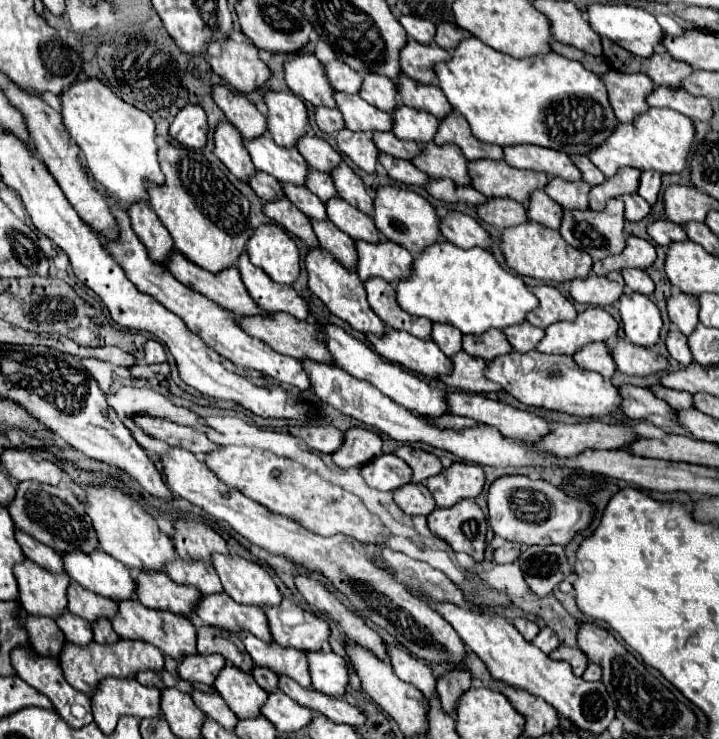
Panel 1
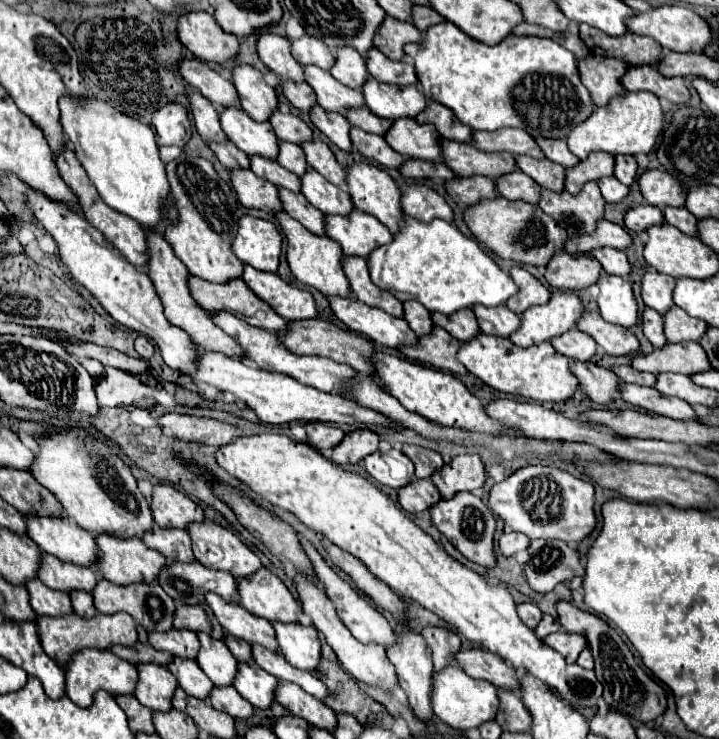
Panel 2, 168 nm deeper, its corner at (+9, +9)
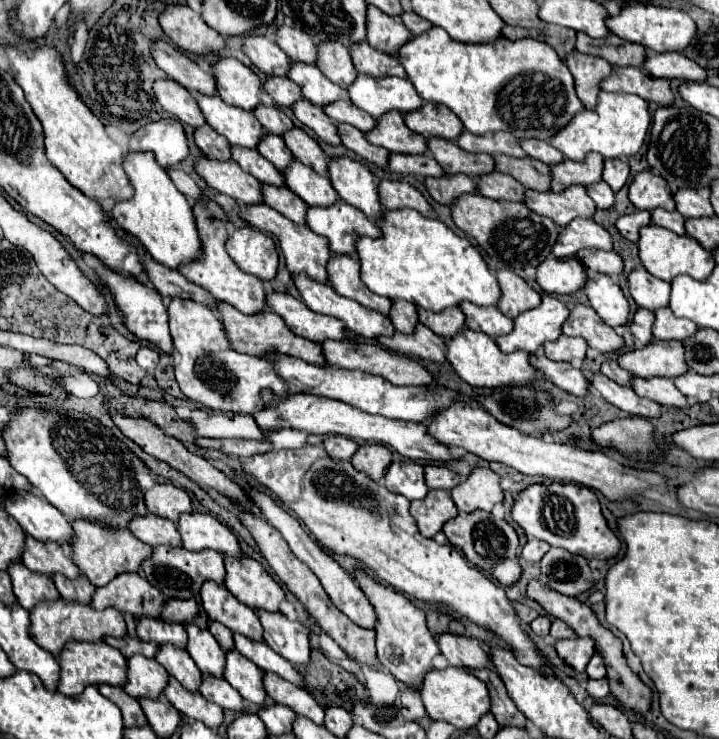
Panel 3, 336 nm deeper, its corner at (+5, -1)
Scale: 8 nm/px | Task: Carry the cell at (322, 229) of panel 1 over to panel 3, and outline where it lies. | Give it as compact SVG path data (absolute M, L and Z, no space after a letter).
M266 184L262 190L264 190L264 202L270 208L278 210L280 214L290 218L292 222L306 226L308 206L294 192L290 192L288 188L278 188L278 186L270 186L270 184Z

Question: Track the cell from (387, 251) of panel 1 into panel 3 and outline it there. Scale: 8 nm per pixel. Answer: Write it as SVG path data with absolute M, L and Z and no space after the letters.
M340 200L332 208L310 208L308 228L330 240L330 250L336 254L354 256L356 240L370 236L380 238L382 232L374 220Z

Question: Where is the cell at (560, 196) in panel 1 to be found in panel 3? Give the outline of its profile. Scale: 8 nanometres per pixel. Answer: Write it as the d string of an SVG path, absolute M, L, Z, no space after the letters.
M494 156L494 160L496 160L498 172L514 176L524 188L530 188L536 192L550 190L552 172L550 172L550 166L546 166L544 162L534 160L530 156L526 160L518 160L518 158L510 158L510 156Z

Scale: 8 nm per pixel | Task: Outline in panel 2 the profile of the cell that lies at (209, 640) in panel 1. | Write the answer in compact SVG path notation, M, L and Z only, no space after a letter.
M178 606L174 612L174 628L210 632L210 624L208 624L204 606Z

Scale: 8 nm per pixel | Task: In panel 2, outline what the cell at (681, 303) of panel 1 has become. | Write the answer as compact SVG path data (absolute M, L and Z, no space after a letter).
M648 270L642 276L642 286L640 286L640 294L646 306L654 308L656 312L664 314L674 302L672 302L672 290L674 290L676 280L672 276L660 274L656 270Z

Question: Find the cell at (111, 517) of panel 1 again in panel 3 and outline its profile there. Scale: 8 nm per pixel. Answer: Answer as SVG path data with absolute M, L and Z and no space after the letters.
M86 400L76 402L76 410L70 410L68 414L56 414L52 410L32 410L24 408L16 412L16 416L8 422L8 430L4 432L6 448L8 448L8 460L16 472L26 476L38 490L40 494L56 506L64 516L70 520L80 520L86 518L88 522L96 522L104 528L128 528L128 522L134 518L142 518L148 514L146 504L144 504L144 492L138 486L134 478L134 468L132 468L132 454L122 442L122 452L118 448L118 436L114 436L100 418L94 414L88 416L86 412Z

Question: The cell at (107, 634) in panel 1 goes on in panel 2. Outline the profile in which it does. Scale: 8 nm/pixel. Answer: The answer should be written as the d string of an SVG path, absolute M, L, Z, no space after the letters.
M74 590L74 594L70 594L70 600L76 614L84 618L92 618L96 614L96 608L92 604L92 594L86 594L84 590Z

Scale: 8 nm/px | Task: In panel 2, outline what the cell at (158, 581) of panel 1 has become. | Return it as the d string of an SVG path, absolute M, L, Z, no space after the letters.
M108 534L96 536L98 540L98 562L96 568L100 570L102 578L126 586L130 582L154 582L162 566L166 566L166 558L158 554L158 550L150 550L140 538L110 538Z

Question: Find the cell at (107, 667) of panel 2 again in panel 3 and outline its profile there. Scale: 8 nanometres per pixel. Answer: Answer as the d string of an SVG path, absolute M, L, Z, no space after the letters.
M72 642L64 648L60 656L60 684L58 692L74 698L84 692L86 686L100 686L110 684L122 688L126 684L126 658L116 650L110 648L106 642L102 644L90 644L90 642Z

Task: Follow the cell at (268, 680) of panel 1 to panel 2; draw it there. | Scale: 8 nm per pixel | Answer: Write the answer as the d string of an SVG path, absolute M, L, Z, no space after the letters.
M226 634L226 636L224 636L224 644L228 646L228 650L234 654L234 658L236 658L238 662L248 662L248 660L252 658L252 652L250 652L250 644L242 642L240 638L234 638L234 636Z

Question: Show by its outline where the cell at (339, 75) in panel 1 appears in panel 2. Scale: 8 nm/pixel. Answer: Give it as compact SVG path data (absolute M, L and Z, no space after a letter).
M302 36L298 40L290 40L292 44L292 54L294 58L304 66L304 64L316 64L324 70L330 70L334 64L334 54L328 50L324 42L318 42L314 36Z

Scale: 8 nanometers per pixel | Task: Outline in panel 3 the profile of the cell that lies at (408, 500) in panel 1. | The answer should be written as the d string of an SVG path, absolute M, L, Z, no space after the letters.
M430 490L424 500L410 502L410 514L416 518L416 526L422 536L432 538L442 530L442 524L458 514L452 498L444 490Z

